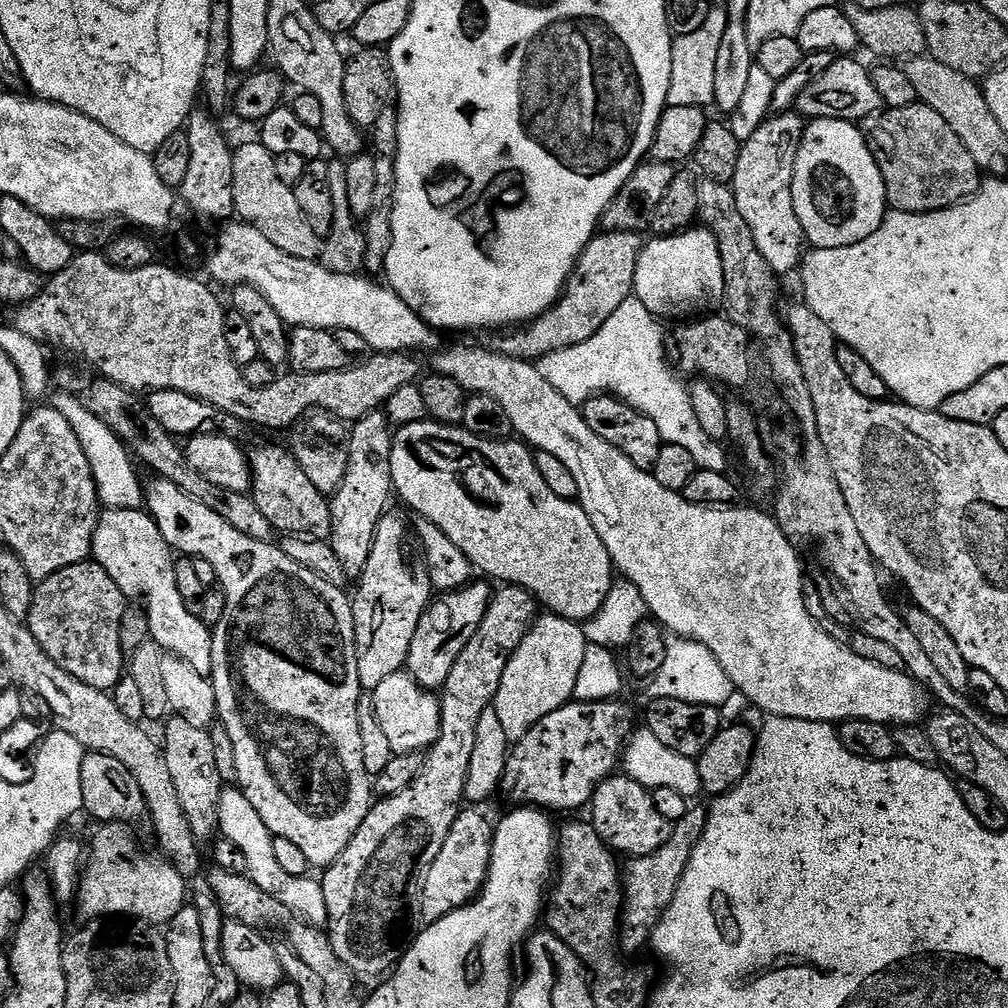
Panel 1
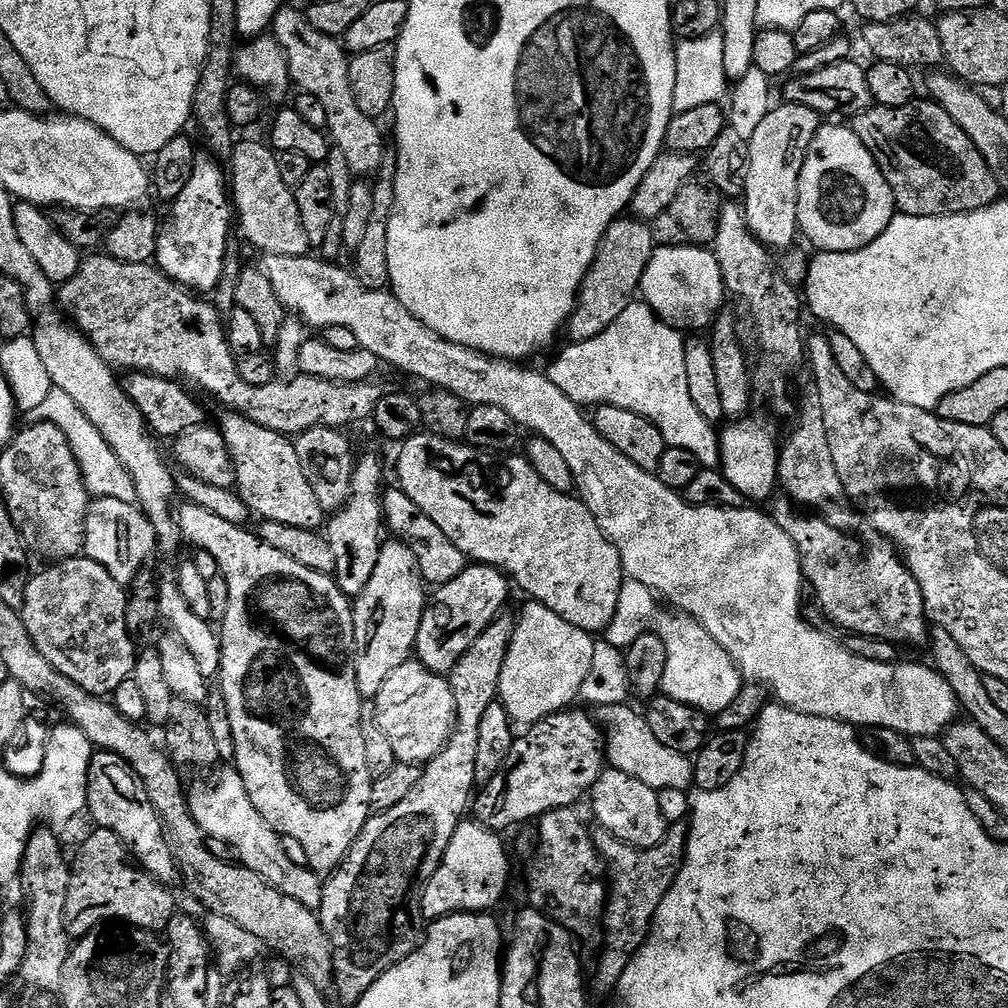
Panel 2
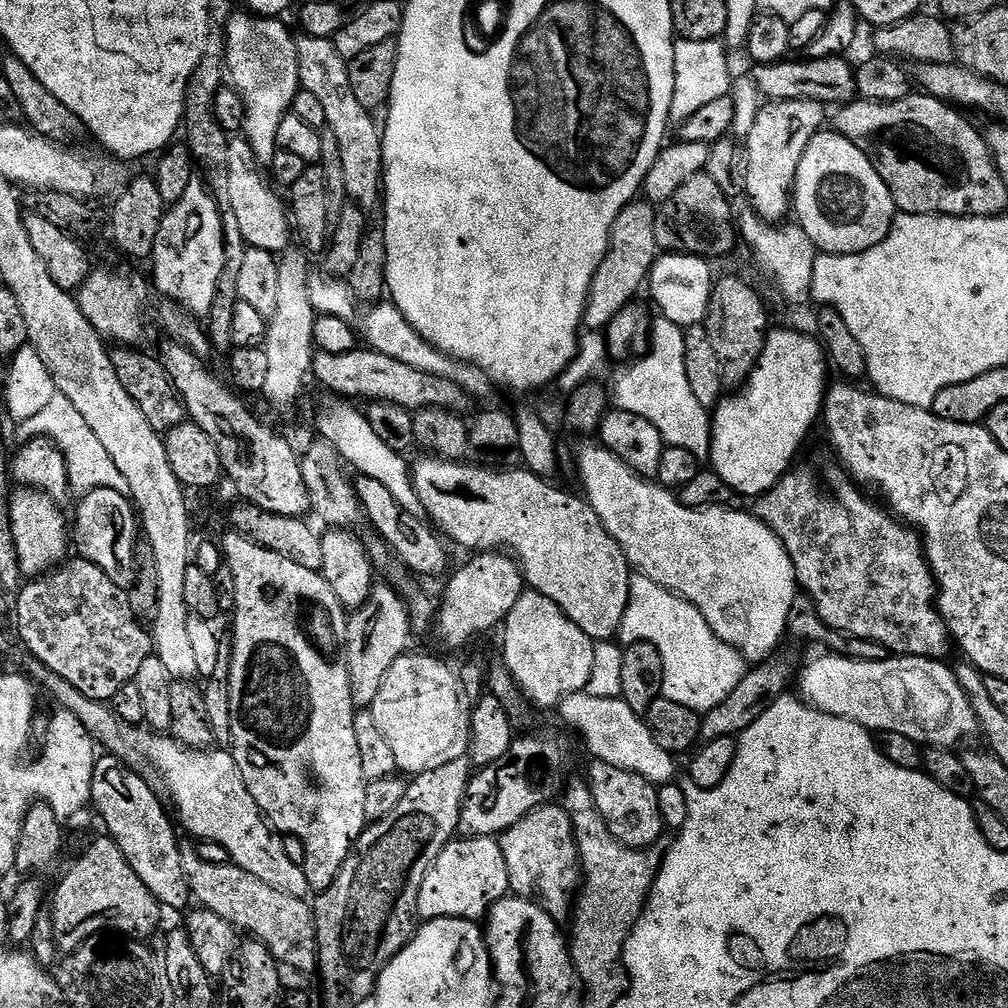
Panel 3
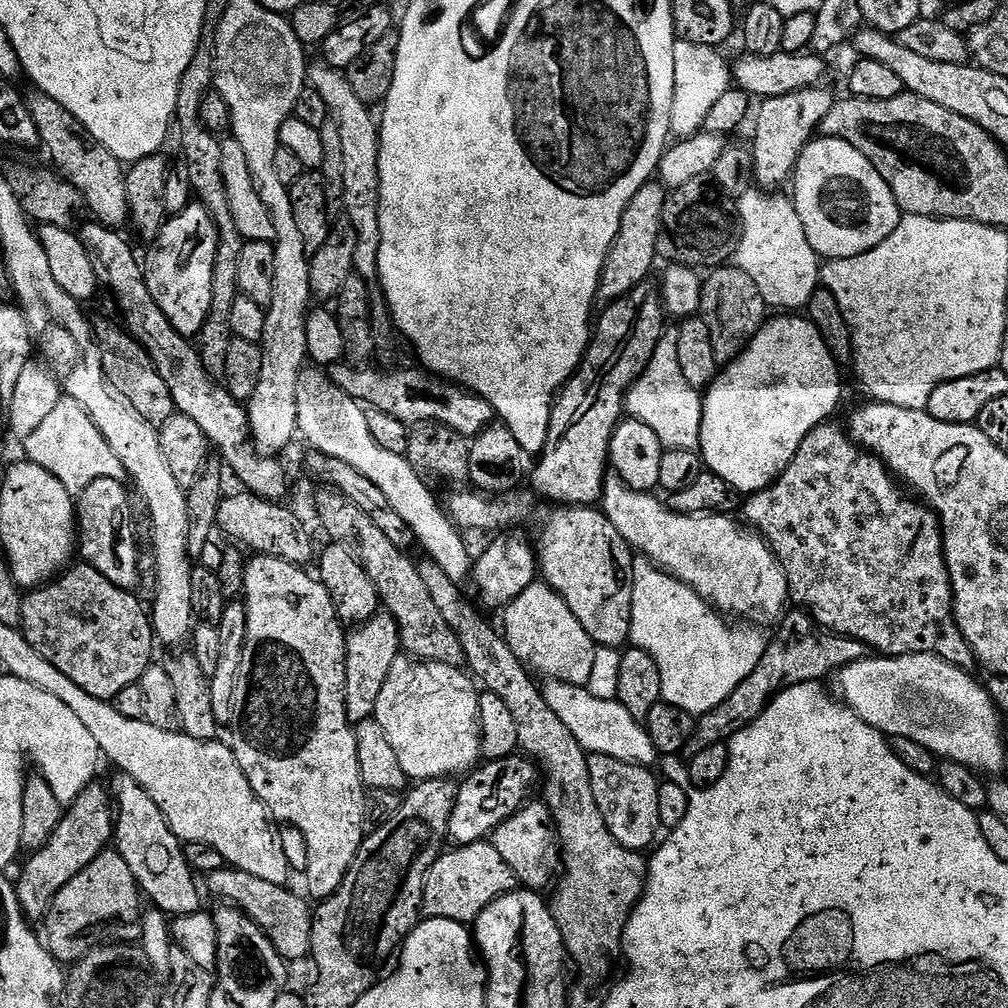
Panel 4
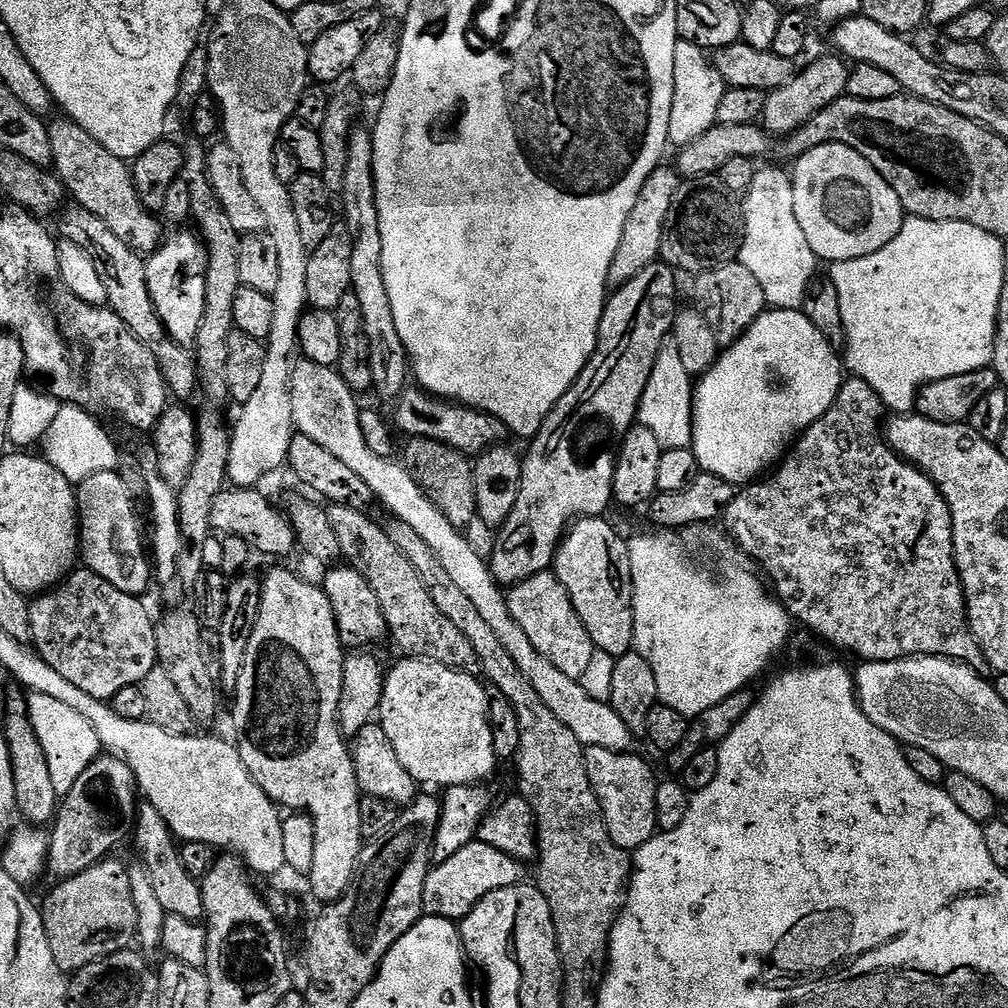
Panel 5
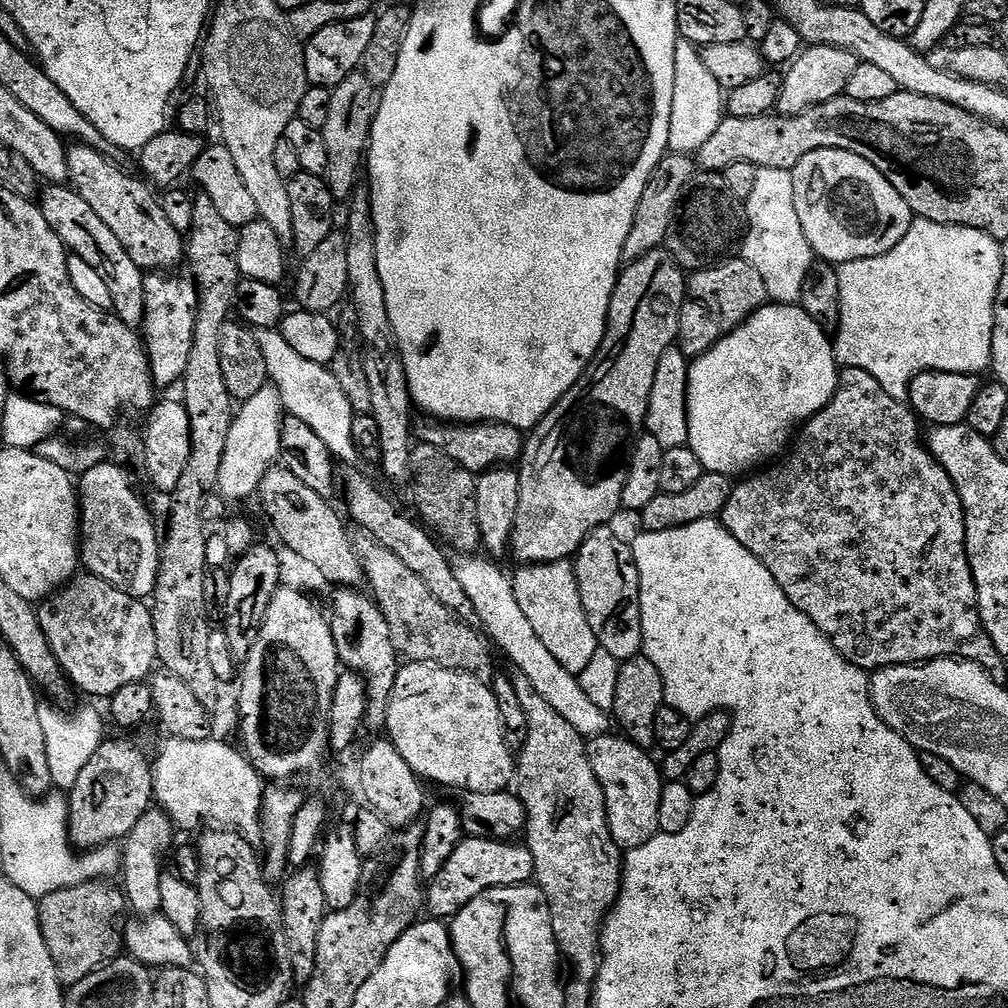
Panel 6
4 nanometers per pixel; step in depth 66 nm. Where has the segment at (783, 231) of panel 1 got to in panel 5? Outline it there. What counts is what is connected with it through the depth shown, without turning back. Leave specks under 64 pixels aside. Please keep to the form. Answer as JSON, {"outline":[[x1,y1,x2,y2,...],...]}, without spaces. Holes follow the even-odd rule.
{"outline":[[831,55,814,61,809,68,804,68,801,72,799,69,793,75,792,80,786,82,786,86,776,88,765,95,762,124,769,133,777,132,781,138,787,137,799,130,806,122,810,122,810,118,814,118,814,114,818,114,823,108,830,106,830,102,839,100,847,93,849,65,839,55]]}

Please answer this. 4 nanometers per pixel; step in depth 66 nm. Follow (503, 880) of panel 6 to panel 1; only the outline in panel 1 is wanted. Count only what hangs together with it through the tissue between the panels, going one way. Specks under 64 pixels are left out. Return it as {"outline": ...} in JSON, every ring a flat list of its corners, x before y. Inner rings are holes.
{"outline":[[468,806,454,818,454,826,450,826,450,834,446,834,446,842,442,842,442,850,438,850,438,858,424,875,424,889,420,892,420,918,425,925,446,918,459,908,471,904,484,891,484,883,488,881,488,871,492,865,493,821,483,816,483,811]]}

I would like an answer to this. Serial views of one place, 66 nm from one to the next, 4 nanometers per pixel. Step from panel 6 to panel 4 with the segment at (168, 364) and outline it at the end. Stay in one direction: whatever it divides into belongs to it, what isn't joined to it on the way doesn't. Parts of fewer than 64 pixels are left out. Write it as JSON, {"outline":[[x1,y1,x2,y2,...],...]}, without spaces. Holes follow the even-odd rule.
{"outline":[[189,204,182,214,165,220,158,238,151,241,152,253,143,261,144,281,150,290,150,298,158,302,162,314,170,318,170,326,183,336,194,338,210,314,210,302,214,294,214,262,218,254,216,223,210,218,204,205]]}

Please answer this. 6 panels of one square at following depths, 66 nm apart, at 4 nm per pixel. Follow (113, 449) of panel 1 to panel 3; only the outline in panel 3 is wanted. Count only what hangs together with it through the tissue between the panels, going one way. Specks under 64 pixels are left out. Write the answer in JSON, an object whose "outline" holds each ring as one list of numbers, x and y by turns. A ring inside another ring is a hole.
{"outline":[[57,393,49,405,33,418,15,427,17,445,23,446,32,440,47,439,63,454,67,462,69,489,78,496,93,492,96,488,117,490,128,495,129,482,119,473,118,466,111,460,102,442,94,435,82,414,75,409,73,402,65,395]]}

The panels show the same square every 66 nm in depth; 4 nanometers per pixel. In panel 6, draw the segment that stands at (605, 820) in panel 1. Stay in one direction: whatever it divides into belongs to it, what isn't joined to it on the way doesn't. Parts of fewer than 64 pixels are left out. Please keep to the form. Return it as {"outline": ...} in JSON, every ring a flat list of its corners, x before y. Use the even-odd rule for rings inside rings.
{"outline":[[605,734,591,737,587,741,590,766,594,770,594,778,602,786,602,794,606,798,606,810,608,811,608,829,614,838,614,842,621,850,637,848,646,842,650,842,660,832,658,826,658,802,662,802,662,790,665,781,662,779,662,768,648,757,649,753,636,744,631,744,623,735]]}

